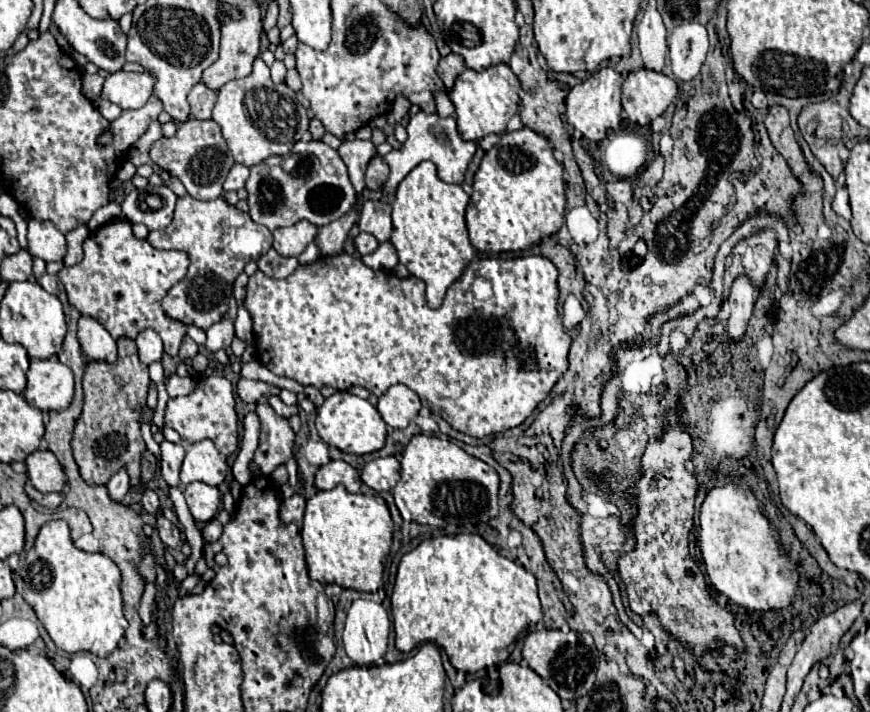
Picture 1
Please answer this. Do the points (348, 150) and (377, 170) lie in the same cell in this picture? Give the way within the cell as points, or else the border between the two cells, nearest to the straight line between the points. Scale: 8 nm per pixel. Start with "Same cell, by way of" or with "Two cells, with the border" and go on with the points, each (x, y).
Two cells, with the border (366, 189), (365, 172), (367, 166), (375, 156), (378, 156)

